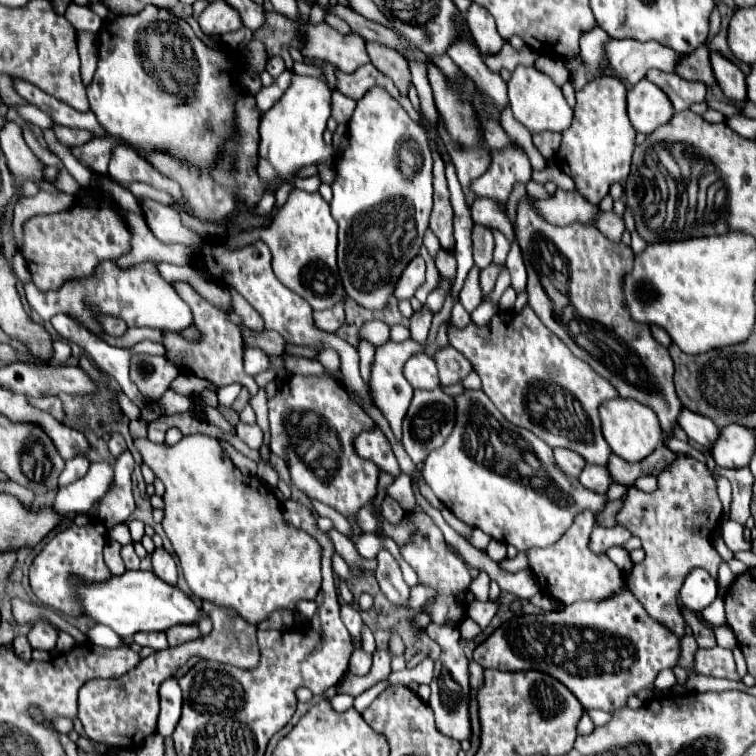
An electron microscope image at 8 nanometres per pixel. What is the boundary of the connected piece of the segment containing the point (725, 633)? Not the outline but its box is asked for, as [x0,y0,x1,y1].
[714,625,738,649]

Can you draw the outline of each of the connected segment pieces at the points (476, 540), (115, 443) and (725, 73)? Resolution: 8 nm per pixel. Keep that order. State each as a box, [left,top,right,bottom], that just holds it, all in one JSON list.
[[468,529,490,551],[108,433,128,457],[710,51,746,101]]

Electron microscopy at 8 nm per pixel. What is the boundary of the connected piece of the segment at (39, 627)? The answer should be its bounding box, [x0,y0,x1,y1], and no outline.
[28,621,58,651]

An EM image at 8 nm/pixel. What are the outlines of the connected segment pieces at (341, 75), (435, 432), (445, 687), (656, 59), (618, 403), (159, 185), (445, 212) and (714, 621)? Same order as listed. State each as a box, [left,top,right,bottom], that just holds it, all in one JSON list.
[[336,63,424,127],[402,387,456,463],[426,623,472,741],[606,39,684,85],[600,397,662,463],[108,143,184,211],[430,147,454,249],[702,597,726,625]]

